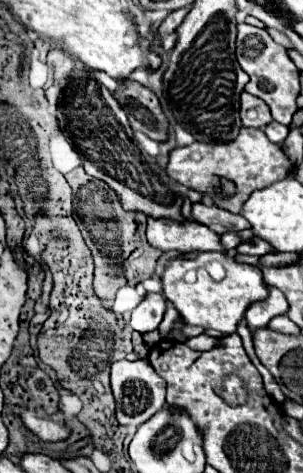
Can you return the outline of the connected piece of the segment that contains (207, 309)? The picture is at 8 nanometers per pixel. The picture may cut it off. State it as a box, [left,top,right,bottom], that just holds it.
[162,252,268,334]

